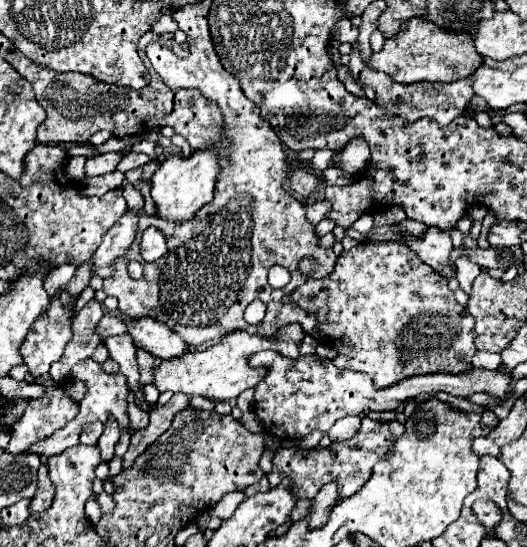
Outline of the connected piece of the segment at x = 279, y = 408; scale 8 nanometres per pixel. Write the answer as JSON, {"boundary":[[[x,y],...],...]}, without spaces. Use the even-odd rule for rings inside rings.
{"boundary":[[[262,350],[250,356],[250,366],[264,366],[266,376],[256,386],[254,394],[254,412],[262,420],[264,430],[276,438],[304,438],[314,430],[328,432],[336,420],[350,414],[368,412],[386,412],[396,410],[396,406],[404,400],[416,398],[420,394],[432,394],[444,390],[456,398],[468,398],[476,392],[490,392],[494,396],[506,396],[508,388],[508,372],[498,370],[472,370],[468,374],[452,376],[452,374],[426,374],[420,378],[408,378],[390,386],[390,390],[376,390],[372,386],[372,378],[362,372],[342,370],[332,364],[332,360],[320,358],[316,354],[286,358],[274,350]]]}

